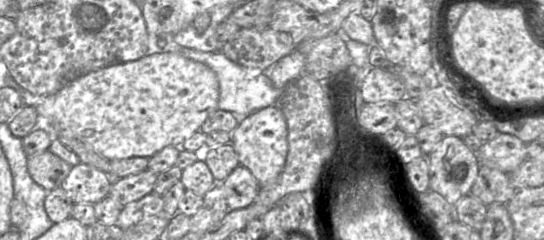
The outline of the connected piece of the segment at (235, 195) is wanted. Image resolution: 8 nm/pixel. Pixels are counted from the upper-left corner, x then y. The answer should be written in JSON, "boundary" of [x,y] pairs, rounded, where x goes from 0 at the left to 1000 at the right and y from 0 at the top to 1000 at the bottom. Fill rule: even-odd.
{"boundary":[[[436,692],[410,754],[421,875],[460,858],[474,817],[478,775],[452,696]]]}

